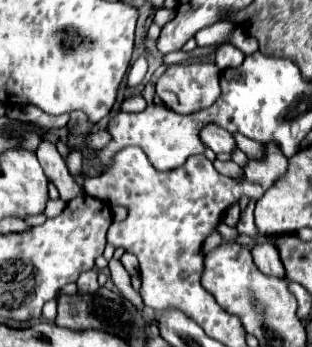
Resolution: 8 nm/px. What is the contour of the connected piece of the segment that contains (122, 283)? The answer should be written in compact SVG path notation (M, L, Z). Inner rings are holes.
M110 260L110 264L108 264L108 268L110 268L110 278L112 278L112 282L116 284L116 288L122 292L122 296L124 298L128 298L138 310L142 310L142 300L140 300L140 296L138 296L138 292L134 292L134 288L130 286L130 276L128 276L128 272L126 272L126 268L122 266L122 262L120 260Z

